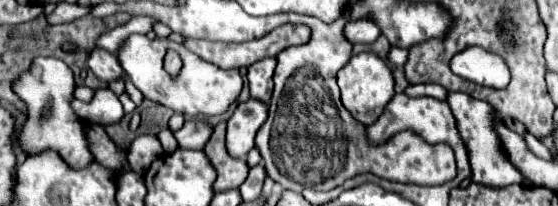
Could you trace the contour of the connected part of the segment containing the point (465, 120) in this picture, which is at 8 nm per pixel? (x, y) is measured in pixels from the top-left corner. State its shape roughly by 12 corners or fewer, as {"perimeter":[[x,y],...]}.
{"perimeter":[[461,91],[447,103],[465,137],[471,181],[521,183],[493,131],[493,107]]}

